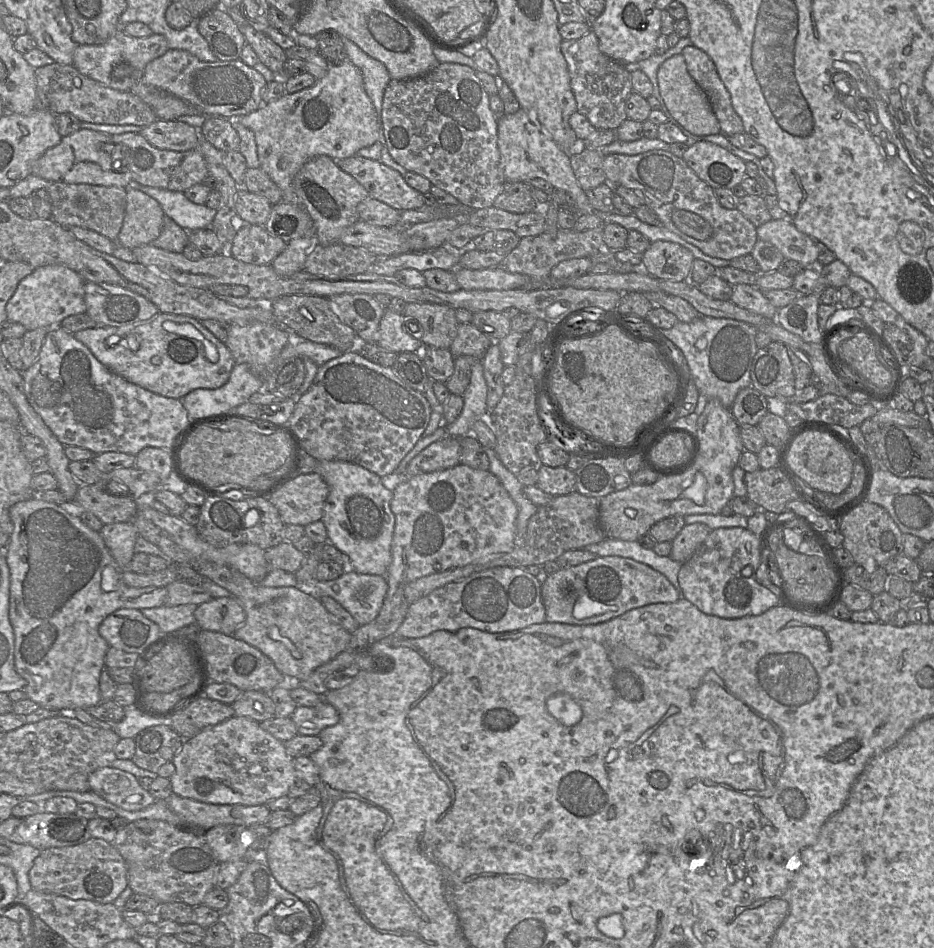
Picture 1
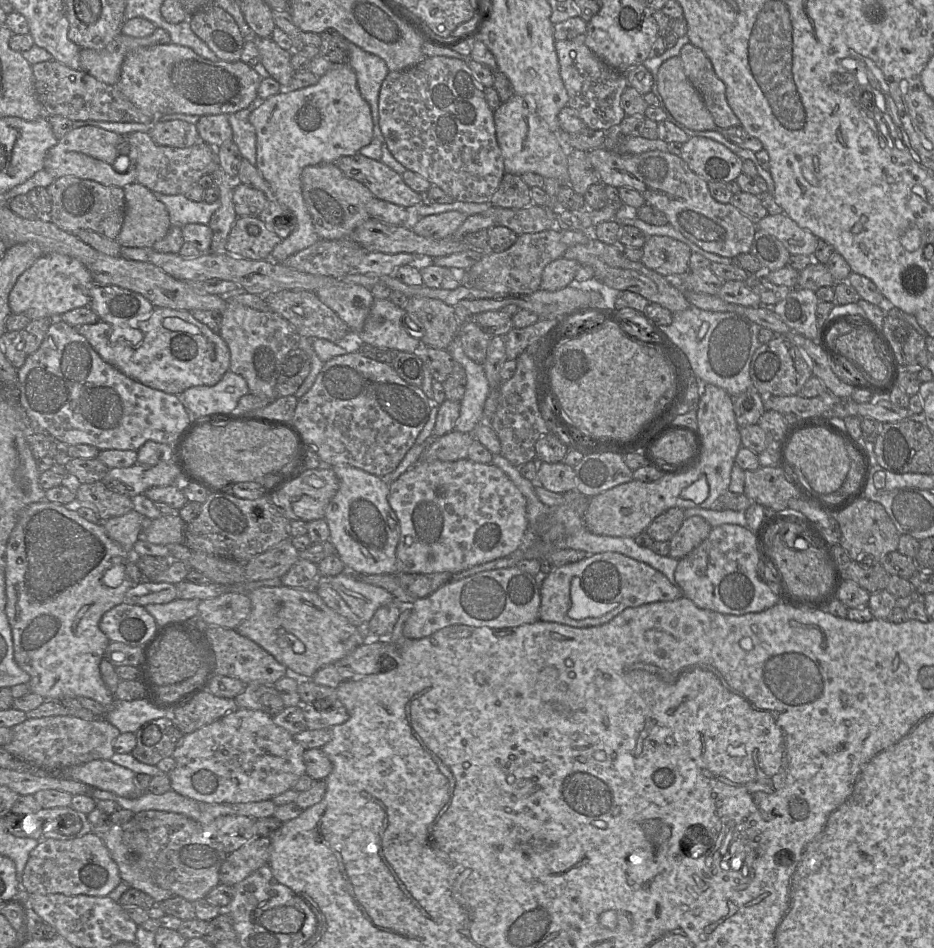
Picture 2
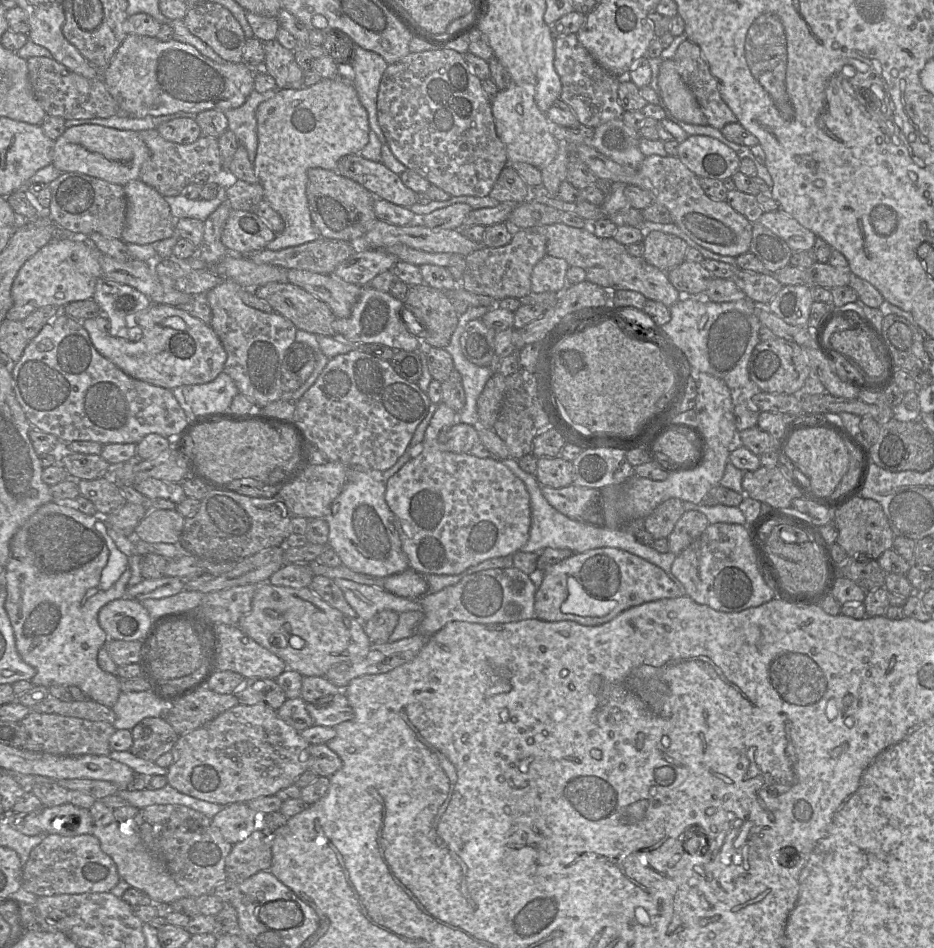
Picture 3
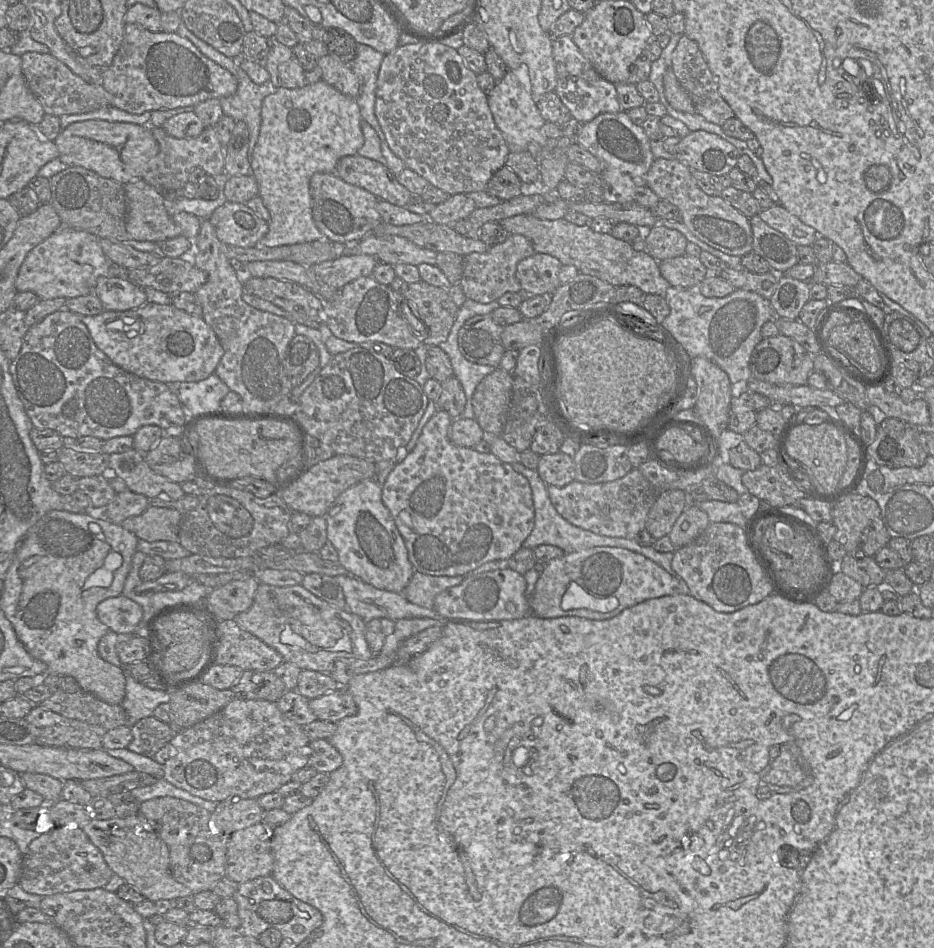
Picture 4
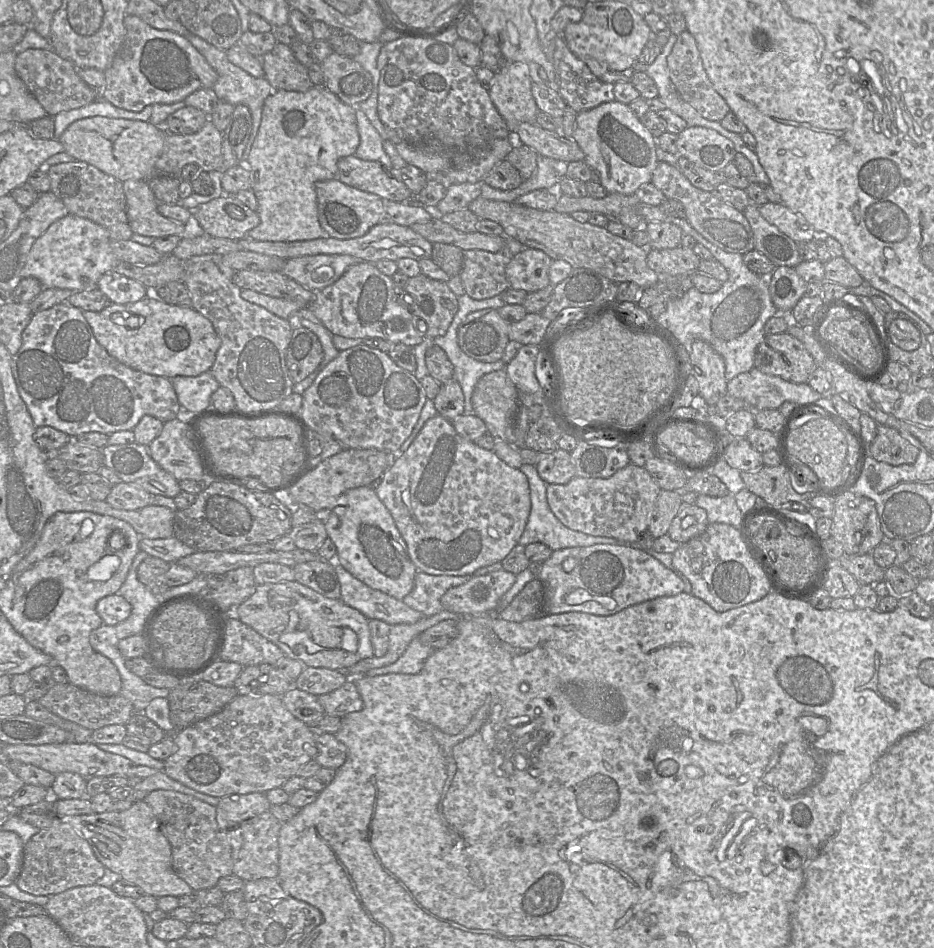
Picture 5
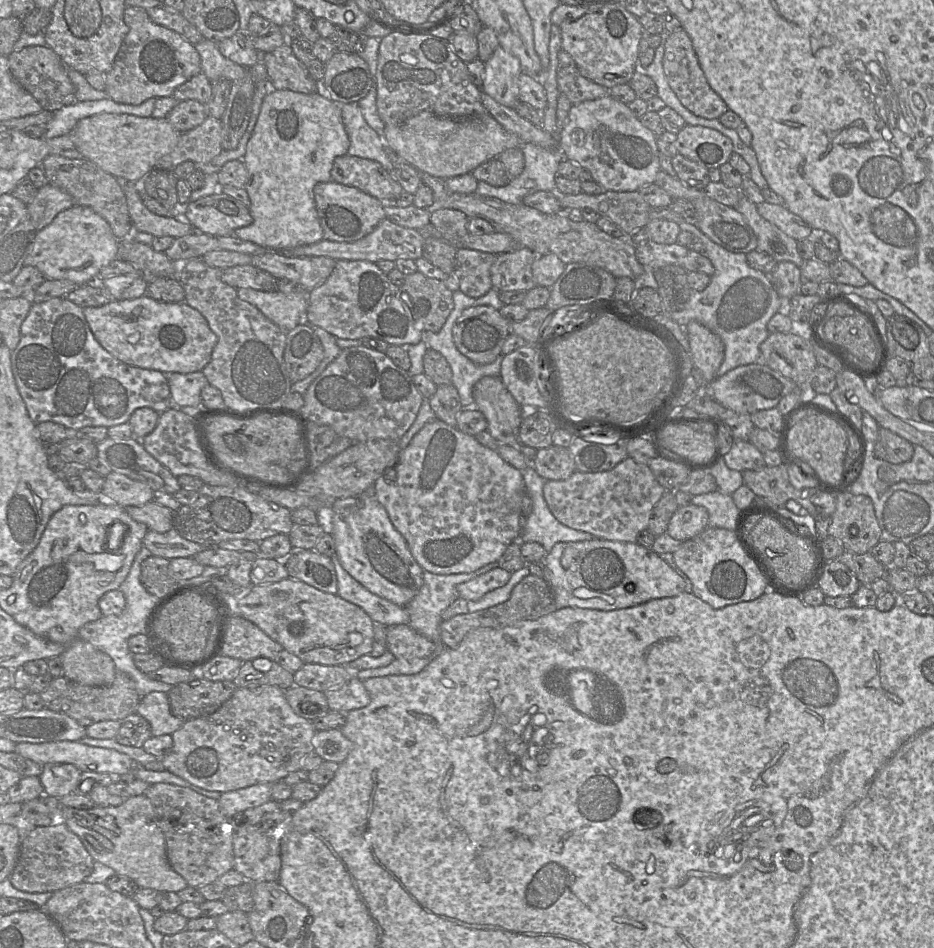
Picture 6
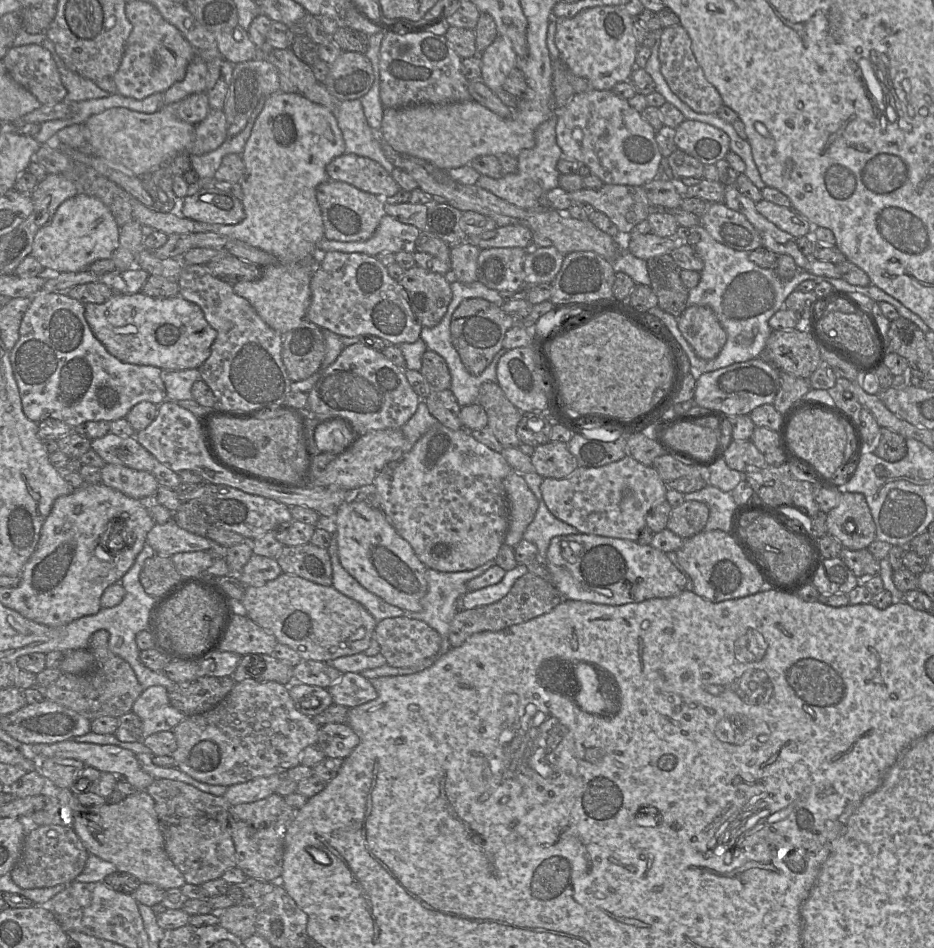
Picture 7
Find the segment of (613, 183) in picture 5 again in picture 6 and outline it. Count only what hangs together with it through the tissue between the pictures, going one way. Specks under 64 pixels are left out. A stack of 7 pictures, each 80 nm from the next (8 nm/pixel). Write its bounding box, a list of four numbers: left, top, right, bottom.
[558,95,660,191]

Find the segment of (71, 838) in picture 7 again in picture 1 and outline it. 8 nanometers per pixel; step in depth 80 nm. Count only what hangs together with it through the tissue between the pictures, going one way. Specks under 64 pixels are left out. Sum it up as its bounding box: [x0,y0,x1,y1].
[29,837,128,904]

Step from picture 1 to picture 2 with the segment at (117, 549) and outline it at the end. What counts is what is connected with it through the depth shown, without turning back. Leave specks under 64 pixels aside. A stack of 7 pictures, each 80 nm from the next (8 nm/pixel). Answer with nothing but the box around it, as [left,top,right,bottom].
[102,509,144,553]

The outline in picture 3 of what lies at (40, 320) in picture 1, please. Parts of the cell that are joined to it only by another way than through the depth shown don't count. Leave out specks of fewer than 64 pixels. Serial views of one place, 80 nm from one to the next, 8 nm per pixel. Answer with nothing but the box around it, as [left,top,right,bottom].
[12,232,102,309]

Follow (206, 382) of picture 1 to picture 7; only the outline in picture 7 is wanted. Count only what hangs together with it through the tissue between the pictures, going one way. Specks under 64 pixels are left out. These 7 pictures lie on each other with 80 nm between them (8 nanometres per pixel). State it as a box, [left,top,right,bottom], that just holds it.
[85,292,217,370]

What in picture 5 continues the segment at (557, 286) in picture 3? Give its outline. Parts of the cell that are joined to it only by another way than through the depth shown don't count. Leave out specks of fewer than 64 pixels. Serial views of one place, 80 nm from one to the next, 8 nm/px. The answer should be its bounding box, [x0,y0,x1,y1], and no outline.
[506,248,553,292]

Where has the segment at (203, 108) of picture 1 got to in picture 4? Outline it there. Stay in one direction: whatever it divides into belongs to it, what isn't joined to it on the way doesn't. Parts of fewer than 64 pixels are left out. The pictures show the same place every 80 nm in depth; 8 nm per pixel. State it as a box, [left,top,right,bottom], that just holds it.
[102,23,238,115]

